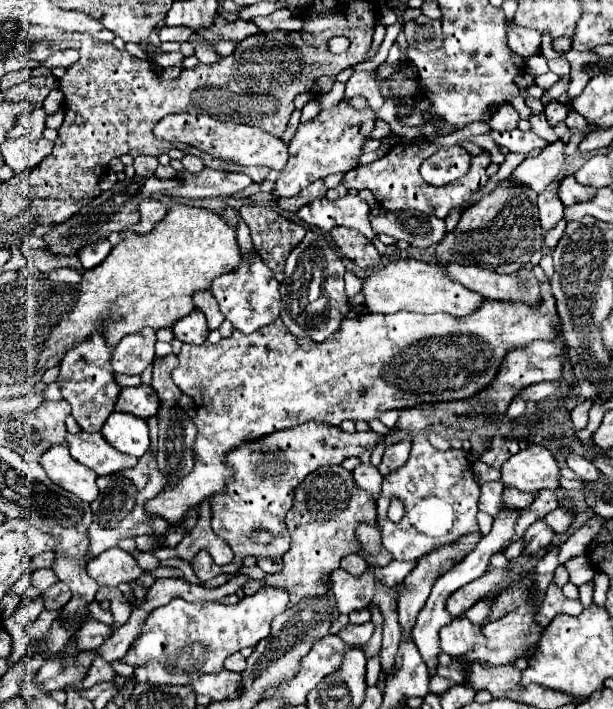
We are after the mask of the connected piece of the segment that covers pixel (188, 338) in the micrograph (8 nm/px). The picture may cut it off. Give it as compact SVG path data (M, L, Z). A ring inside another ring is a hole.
M192 310L188 316L180 318L174 326L174 336L182 342L188 342L188 344L196 344L200 346L202 342L206 342L208 338L208 326L206 326L206 318L202 316L200 310Z

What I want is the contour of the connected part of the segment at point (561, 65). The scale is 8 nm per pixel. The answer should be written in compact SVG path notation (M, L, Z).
M562 58L562 60L548 60L548 66L558 76L568 76L570 74L570 64L568 64L566 58Z

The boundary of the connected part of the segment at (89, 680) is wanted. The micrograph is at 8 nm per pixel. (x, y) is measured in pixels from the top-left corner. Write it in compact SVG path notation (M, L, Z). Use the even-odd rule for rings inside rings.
M96 654L92 660L92 666L84 678L84 688L90 688L98 682L112 682L114 678L116 678L116 672L112 670L110 662L106 662L100 654Z

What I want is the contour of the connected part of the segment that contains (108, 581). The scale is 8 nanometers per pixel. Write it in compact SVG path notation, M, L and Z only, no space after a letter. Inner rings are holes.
M118 546L102 552L96 560L92 560L86 566L86 570L88 576L92 576L98 584L104 586L118 586L122 582L132 582L142 574L134 556Z

